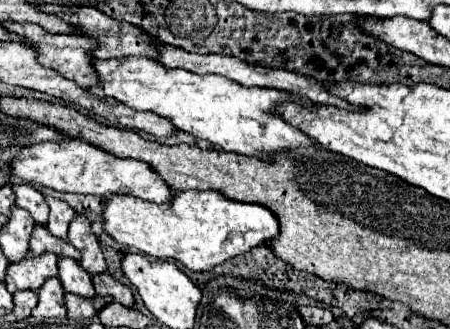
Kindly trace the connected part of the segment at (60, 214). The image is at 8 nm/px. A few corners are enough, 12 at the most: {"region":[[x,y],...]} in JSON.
{"region":[[54,197],[50,205],[48,231],[68,241],[68,225],[74,209]]}

